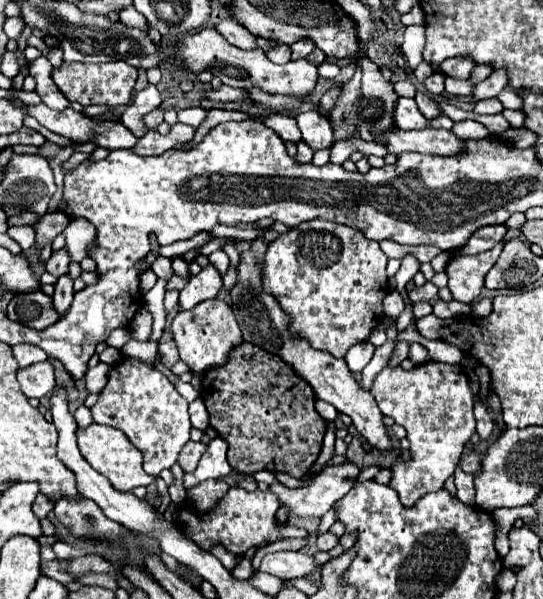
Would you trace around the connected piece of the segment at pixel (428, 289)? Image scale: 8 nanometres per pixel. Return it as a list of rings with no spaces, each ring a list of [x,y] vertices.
[[[425,282],[423,286],[413,288],[413,290],[409,292],[409,298],[411,298],[411,302],[419,302],[419,300],[431,302],[431,300],[437,296],[437,292],[439,292],[439,288],[437,288],[433,282]]]

